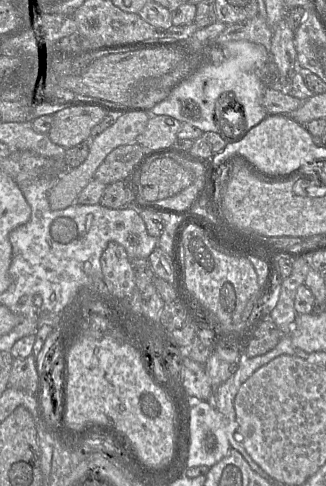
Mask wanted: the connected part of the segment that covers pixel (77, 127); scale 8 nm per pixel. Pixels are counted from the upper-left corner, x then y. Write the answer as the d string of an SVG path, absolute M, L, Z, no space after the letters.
M68 106L53 116L53 126L48 133L50 140L65 149L85 141L94 126L108 113L96 106Z

